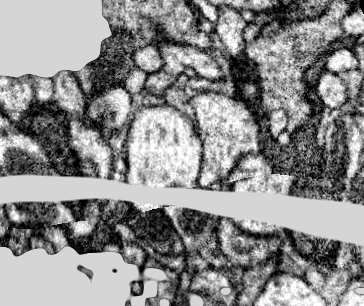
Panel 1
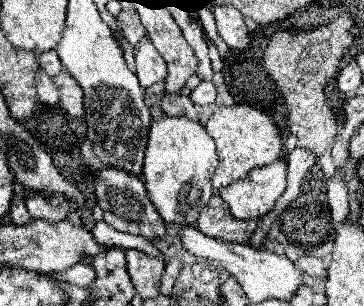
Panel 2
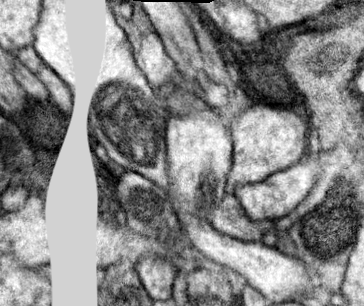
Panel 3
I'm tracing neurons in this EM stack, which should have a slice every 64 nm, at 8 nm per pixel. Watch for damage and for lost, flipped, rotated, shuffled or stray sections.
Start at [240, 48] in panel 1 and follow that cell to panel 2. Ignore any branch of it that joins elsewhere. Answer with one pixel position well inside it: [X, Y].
[230, 26]

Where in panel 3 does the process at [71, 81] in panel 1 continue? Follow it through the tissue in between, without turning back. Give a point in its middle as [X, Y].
[60, 92]

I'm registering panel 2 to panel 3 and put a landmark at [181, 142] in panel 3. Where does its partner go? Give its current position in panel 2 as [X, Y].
[165, 140]

